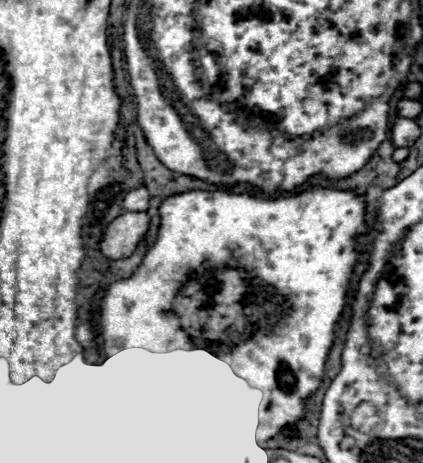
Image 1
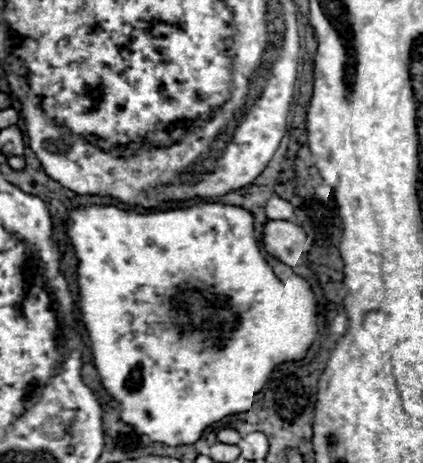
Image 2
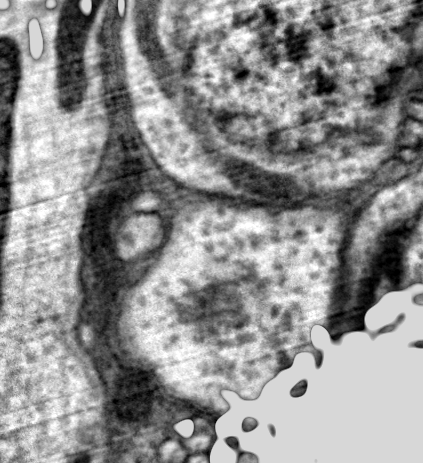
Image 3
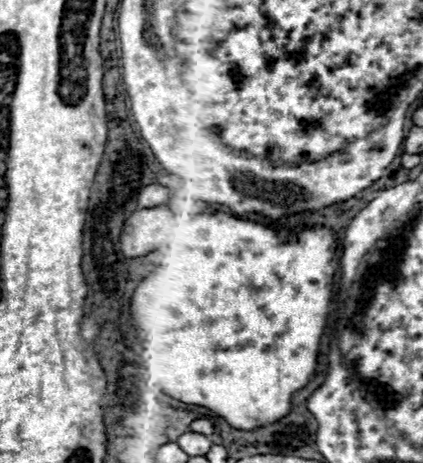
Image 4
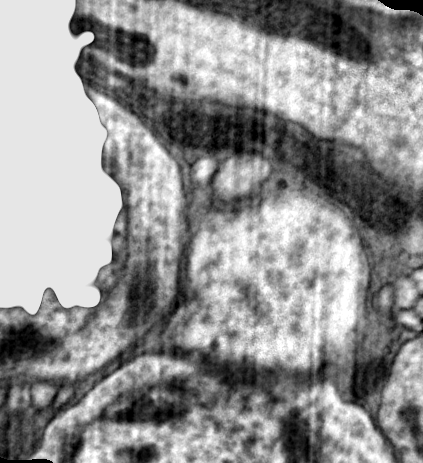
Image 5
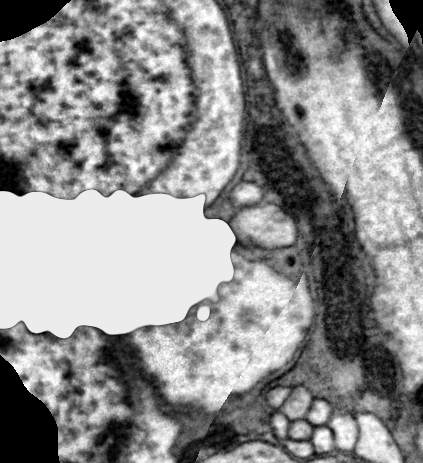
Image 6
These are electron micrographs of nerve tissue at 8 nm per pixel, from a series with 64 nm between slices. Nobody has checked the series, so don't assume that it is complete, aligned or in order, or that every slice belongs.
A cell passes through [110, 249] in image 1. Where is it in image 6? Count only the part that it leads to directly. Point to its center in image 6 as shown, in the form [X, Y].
[267, 227]

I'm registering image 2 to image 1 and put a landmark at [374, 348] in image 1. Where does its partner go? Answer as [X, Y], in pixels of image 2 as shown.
[46, 356]

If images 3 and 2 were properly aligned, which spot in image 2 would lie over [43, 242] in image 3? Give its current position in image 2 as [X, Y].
[381, 234]

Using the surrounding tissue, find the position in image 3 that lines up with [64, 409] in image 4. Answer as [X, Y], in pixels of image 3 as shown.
[63, 415]

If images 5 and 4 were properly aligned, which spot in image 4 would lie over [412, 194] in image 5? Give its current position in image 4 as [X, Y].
[104, 398]

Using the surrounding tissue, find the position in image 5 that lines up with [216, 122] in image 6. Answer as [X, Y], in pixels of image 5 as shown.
[130, 147]

